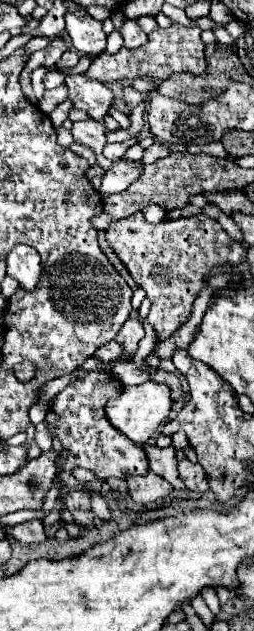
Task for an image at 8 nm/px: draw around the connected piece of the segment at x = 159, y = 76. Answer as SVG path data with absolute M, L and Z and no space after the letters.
M173 23L169 29L155 29L149 35L149 41L139 49L121 49L117 55L101 53L93 59L91 67L83 73L87 79L95 79L101 83L113 83L113 81L125 81L135 77L153 77L157 81L167 79L175 71L191 71L201 73L205 69L203 49L201 43L201 29L197 27L183 27L179 23Z

